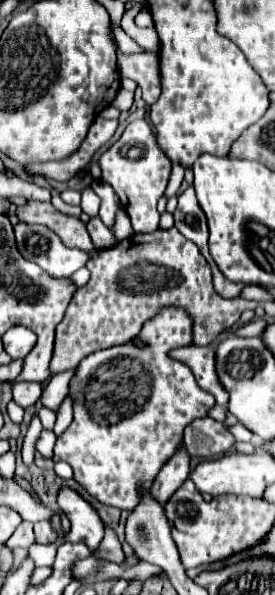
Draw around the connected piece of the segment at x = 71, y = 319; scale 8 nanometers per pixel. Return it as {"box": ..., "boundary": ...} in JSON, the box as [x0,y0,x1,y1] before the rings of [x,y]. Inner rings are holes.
{"box":[16,202,258,374],"boundary":[[[34,202],[18,206],[16,216],[26,224],[42,224],[60,236],[66,246],[88,252],[90,280],[84,288],[76,290],[66,310],[64,320],[56,328],[54,356],[50,362],[50,374],[60,374],[78,366],[88,354],[110,348],[114,344],[130,342],[142,328],[164,306],[182,306],[194,316],[194,344],[208,346],[218,334],[228,330],[240,320],[240,314],[248,308],[256,308],[258,302],[244,298],[222,298],[212,288],[212,274],[206,258],[198,246],[186,240],[176,228],[156,230],[150,236],[132,234],[108,250],[98,250],[80,218],[58,212],[50,202]]]}

